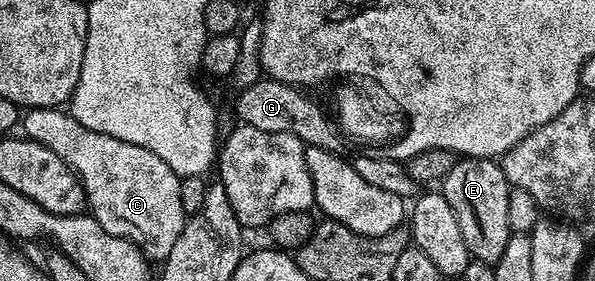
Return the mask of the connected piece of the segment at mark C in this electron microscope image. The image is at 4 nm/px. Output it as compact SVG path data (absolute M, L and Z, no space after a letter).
M31 107L23 113L20 126L25 137L50 148L75 171L83 184L89 213L106 232L129 239L151 261L162 262L169 256L178 236L183 232L188 215L182 208L180 178L168 164L146 148L106 136L105 133L91 131L78 120L74 120L69 111L59 107Z

